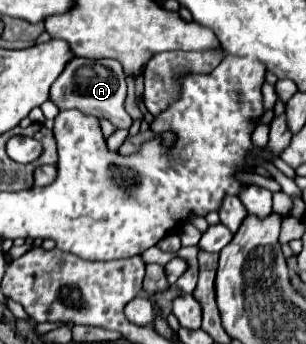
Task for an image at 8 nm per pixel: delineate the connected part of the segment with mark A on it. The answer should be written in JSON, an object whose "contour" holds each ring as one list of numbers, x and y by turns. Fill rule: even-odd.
{"contour":[[75,57,69,61,65,71,59,75,59,79,51,87,51,101,63,111,63,109,77,109,85,115,93,117,105,117,109,119,117,129,131,127,131,117,125,111,125,99,127,99,127,83,121,63,113,59,83,59]]}

